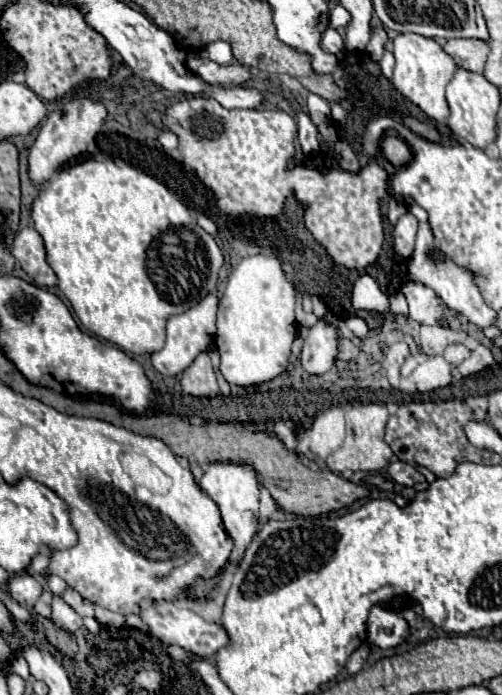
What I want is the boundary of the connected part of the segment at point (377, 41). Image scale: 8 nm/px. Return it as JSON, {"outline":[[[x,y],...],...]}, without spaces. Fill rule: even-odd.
{"outline":[[[376,27],[372,33],[374,33],[374,35],[372,35],[370,43],[366,45],[366,51],[370,53],[370,57],[372,57],[374,61],[380,61],[382,55],[384,55],[386,43],[388,43],[388,33],[386,33],[384,27]]]}

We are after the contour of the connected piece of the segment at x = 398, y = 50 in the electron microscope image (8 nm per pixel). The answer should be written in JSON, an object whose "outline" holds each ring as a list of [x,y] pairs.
{"outline":[[[416,33],[396,35],[394,57],[396,57],[396,67],[394,67],[394,77],[392,77],[394,87],[412,103],[416,103],[430,119],[434,121],[448,119],[450,109],[448,109],[444,91],[456,73],[454,59],[434,39],[428,39]]]}

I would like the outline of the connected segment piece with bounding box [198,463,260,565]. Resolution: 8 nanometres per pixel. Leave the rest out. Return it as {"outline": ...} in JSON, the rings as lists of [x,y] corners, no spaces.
{"outline":[[[212,463],[202,479],[198,481],[200,489],[218,505],[222,513],[222,521],[226,527],[226,533],[234,539],[234,549],[230,553],[228,565],[238,565],[242,559],[242,553],[250,545],[252,537],[258,529],[258,497],[260,497],[260,485],[258,477],[252,467],[248,465],[236,465],[236,463]]]}

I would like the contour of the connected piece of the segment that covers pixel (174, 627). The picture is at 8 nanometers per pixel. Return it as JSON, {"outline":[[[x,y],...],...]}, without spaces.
{"outline":[[[142,599],[140,605],[140,619],[142,623],[148,627],[148,631],[158,637],[164,643],[170,645],[180,645],[186,651],[192,651],[200,657],[206,655],[214,655],[220,647],[224,647],[228,643],[228,635],[222,629],[222,625],[218,623],[206,623],[202,617],[198,617],[194,611],[190,609],[182,609],[172,601],[152,601],[152,599]]]}

